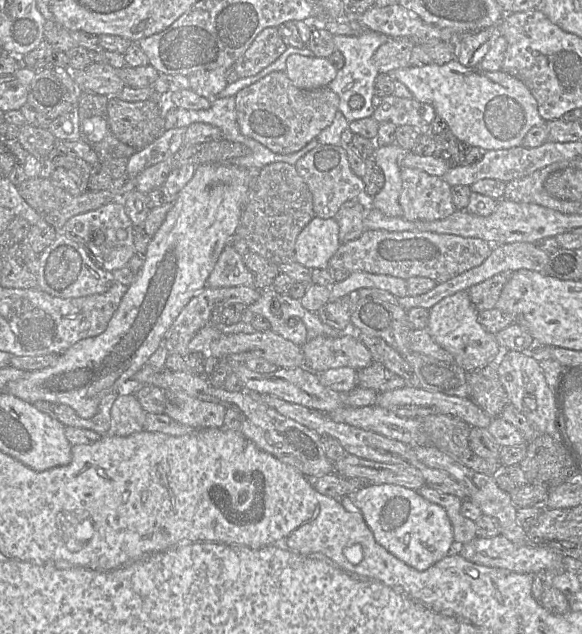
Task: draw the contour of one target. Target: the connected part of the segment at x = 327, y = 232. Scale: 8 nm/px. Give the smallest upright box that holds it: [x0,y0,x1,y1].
[296,217,340,269]

